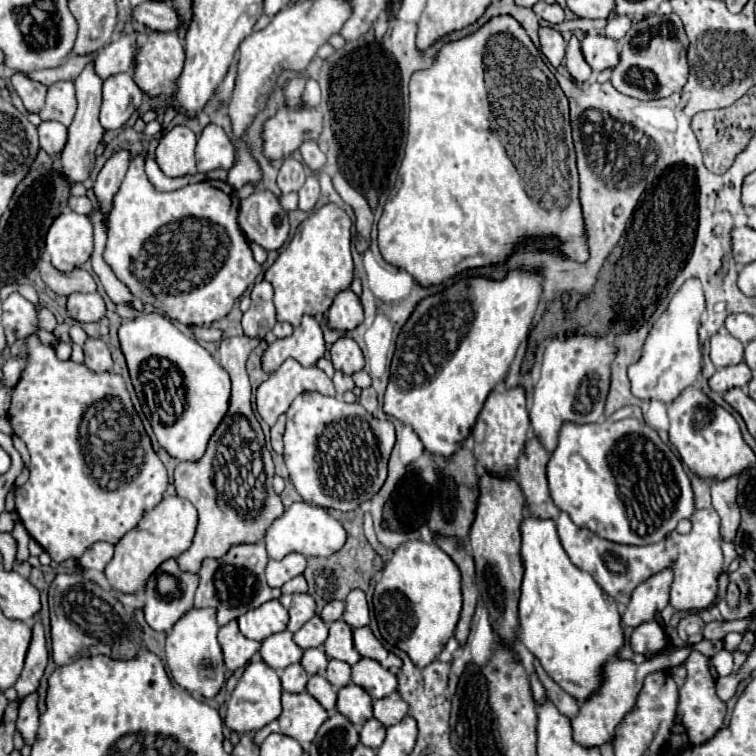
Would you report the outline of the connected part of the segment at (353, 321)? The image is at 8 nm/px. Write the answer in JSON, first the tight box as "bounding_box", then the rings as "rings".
{"bounding_box":[327,288,363,332],"rings":[[[351,288],[335,296],[331,308],[327,310],[327,322],[331,328],[341,330],[341,332],[349,332],[363,322],[361,300],[357,294],[353,294]]]}

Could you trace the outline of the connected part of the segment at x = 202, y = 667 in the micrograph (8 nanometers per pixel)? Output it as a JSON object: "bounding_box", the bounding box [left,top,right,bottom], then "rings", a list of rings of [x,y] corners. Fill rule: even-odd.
{"bounding_box":[165,608,225,698],"rings":[[[191,608],[191,612],[185,612],[175,622],[165,640],[167,666],[173,680],[185,690],[201,694],[203,698],[213,698],[225,682],[225,664],[217,642],[217,630],[219,624],[215,620],[215,608]]]}

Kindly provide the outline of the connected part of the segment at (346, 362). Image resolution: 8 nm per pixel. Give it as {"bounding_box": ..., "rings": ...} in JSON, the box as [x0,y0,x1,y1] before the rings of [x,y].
{"bounding_box":[331,338,365,374],"rings":[[[339,338],[333,346],[331,346],[331,360],[333,360],[333,366],[345,374],[353,374],[357,370],[363,368],[365,360],[363,360],[363,352],[361,348],[357,346],[357,342],[353,338]]]}

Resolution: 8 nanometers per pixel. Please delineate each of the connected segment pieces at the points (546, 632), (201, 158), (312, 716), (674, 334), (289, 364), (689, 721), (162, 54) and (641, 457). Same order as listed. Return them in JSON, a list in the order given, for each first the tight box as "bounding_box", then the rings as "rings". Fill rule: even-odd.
[{"bounding_box":[519,514,623,702],"rings":[[[525,514],[521,522],[523,582],[519,598],[519,638],[539,658],[545,672],[583,702],[599,688],[601,668],[623,646],[619,606],[589,572],[579,570],[563,550],[555,522]]]},{"bounding_box":[195,124,233,172],"rings":[[[209,124],[198,137],[195,149],[197,172],[229,170],[233,166],[233,146],[223,128]]]},{"bounding_box":[265,692,327,744],"rings":[[[283,692],[283,712],[273,724],[265,726],[265,732],[293,736],[301,744],[311,742],[327,716],[327,710],[309,692]]]},{"bounding_box":[629,278,705,404],"rings":[[[689,278],[679,292],[671,298],[667,310],[649,330],[641,346],[641,356],[629,366],[629,380],[633,394],[643,400],[661,400],[671,404],[681,390],[697,384],[697,374],[701,372],[701,348],[699,348],[699,320],[705,310],[705,298],[699,278]]]},{"bounding_box":[257,360,335,426],"rings":[[[287,360],[279,370],[275,370],[269,380],[257,388],[257,410],[261,418],[273,426],[275,420],[287,412],[291,402],[303,392],[321,392],[325,396],[335,396],[331,378],[317,366],[301,366],[297,360]]]},{"bounding_box":[679,652,725,744],"rings":[[[691,652],[691,656],[685,660],[687,678],[679,690],[679,714],[681,722],[687,726],[687,736],[691,744],[703,744],[705,740],[713,738],[725,720],[725,702],[715,692],[715,678],[709,674],[707,662],[709,658],[701,652]]]},{"bounding_box":[133,32,185,96],"rings":[[[151,32],[133,60],[133,80],[149,96],[175,84],[183,70],[185,50],[177,32]]]},{"bounding_box":[547,406,695,546],"rings":[[[627,406],[627,418],[623,420],[607,418],[595,424],[563,424],[559,430],[559,444],[547,464],[547,480],[553,502],[559,510],[567,512],[577,526],[617,544],[645,546],[663,540],[669,532],[675,530],[679,520],[689,518],[695,510],[695,496],[677,454],[659,438],[653,428],[641,420],[637,410],[631,416],[631,410],[635,410],[635,406]],[[645,484],[673,484],[673,490],[661,492],[657,488],[651,492],[651,488],[645,488]]]}]

